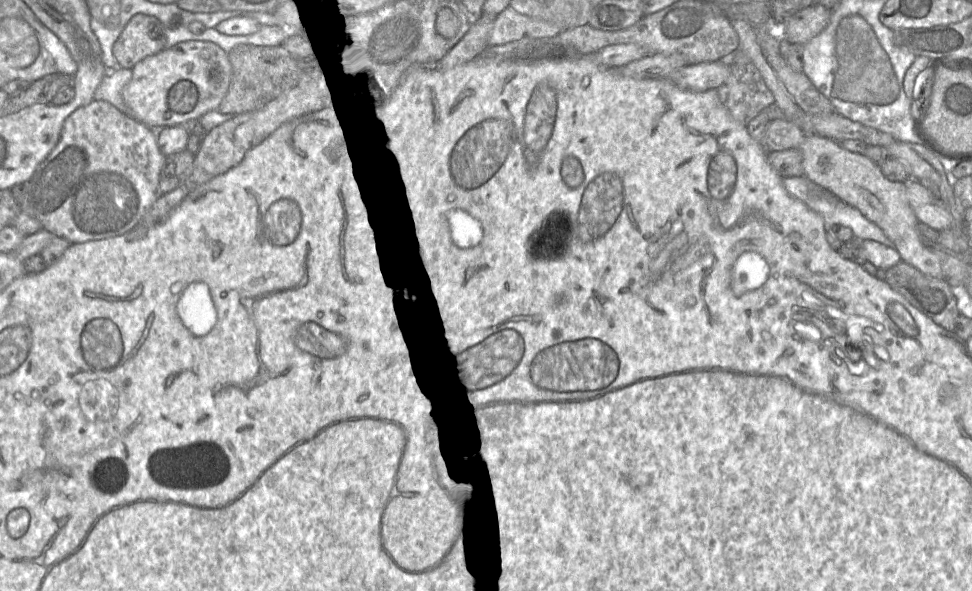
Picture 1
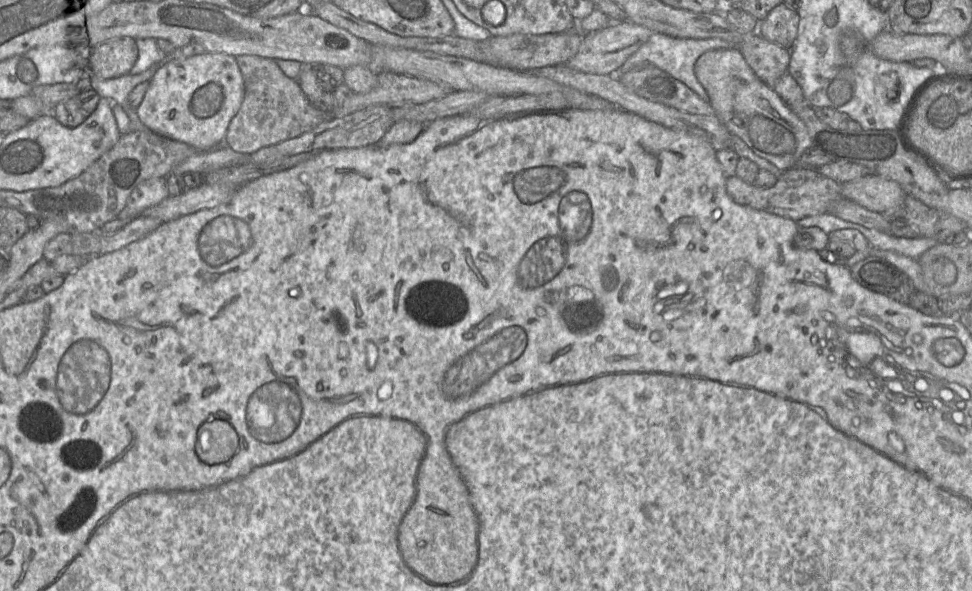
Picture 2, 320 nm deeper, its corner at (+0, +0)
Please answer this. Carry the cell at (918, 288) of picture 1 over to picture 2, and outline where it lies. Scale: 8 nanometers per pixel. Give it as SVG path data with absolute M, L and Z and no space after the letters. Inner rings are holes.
M867 256L849 267L852 277L863 287L908 305L915 292L910 278L898 267L877 256Z

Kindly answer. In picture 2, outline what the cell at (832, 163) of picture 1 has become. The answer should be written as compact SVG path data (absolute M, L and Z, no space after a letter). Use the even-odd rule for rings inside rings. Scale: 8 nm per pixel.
M739 47L709 50L701 55L694 65L694 72L709 96L717 118L727 130L740 138L758 157L761 157L778 170L786 171L795 167L804 152L809 150L812 140L804 122L788 107L774 89L763 83L746 63Z

